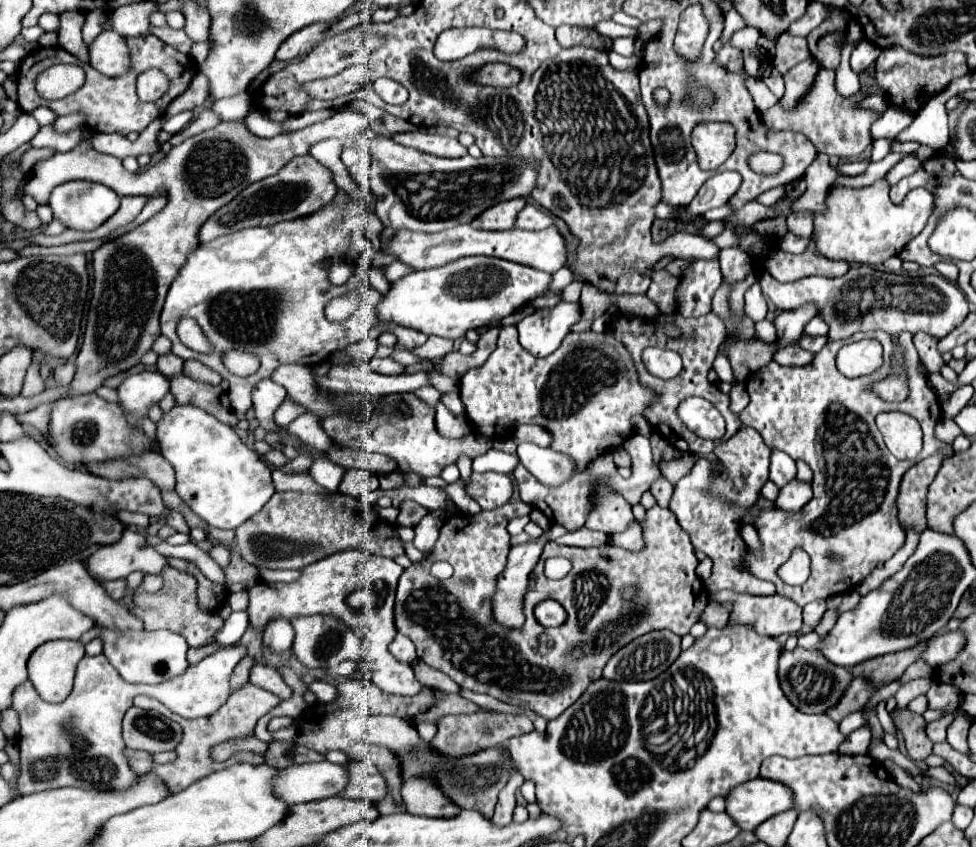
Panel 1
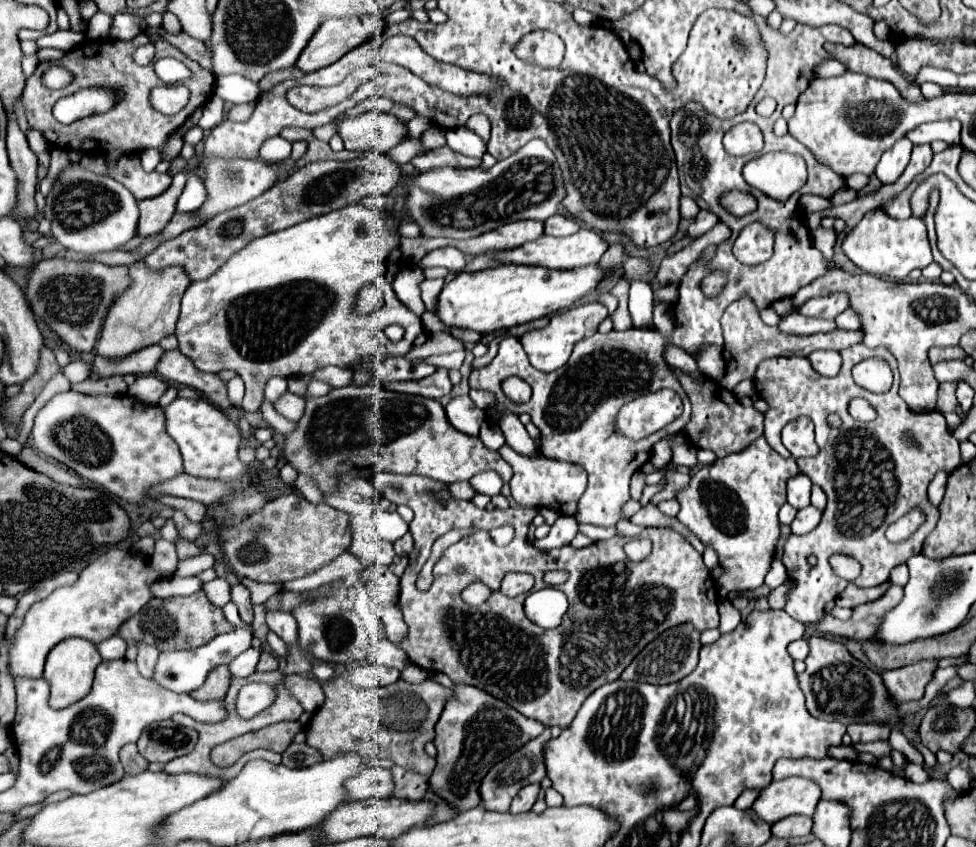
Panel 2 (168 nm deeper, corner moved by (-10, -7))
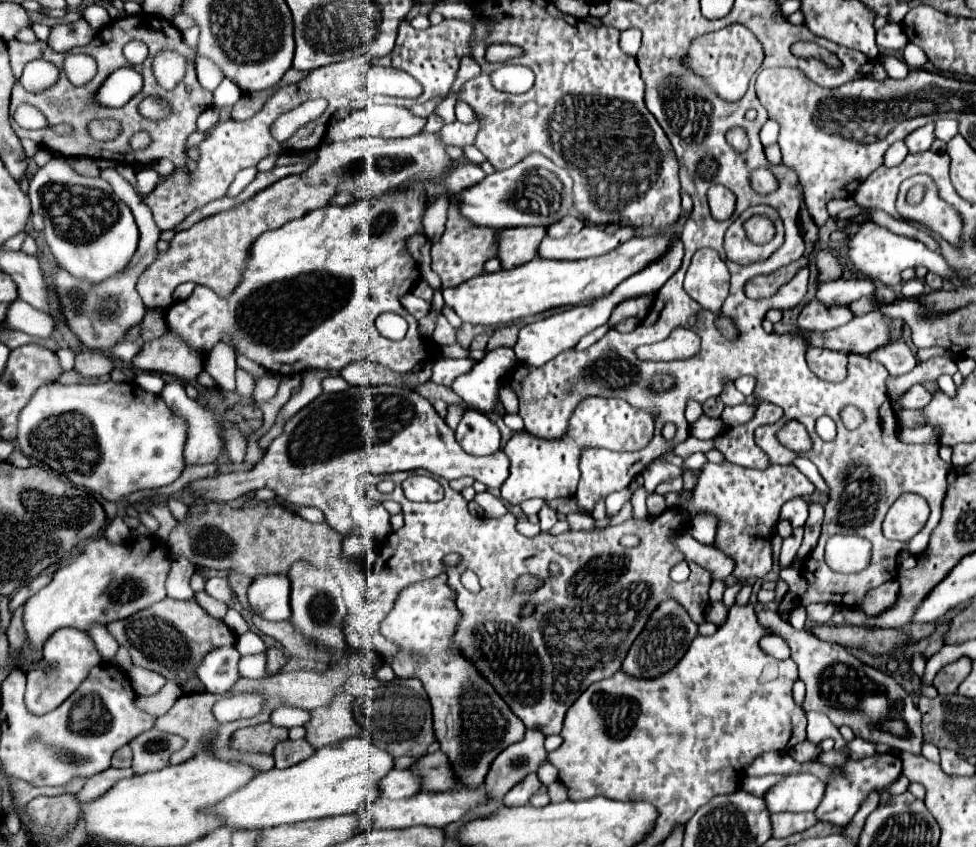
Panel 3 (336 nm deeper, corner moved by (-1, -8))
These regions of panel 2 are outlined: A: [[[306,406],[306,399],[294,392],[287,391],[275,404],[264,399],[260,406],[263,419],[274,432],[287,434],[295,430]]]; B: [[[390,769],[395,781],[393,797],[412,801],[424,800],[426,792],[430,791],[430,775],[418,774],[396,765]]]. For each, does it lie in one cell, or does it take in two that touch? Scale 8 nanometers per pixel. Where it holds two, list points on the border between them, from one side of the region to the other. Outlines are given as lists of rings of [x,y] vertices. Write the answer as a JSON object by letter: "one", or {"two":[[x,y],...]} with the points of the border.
{"A":{"two":[[274,404],[273,407],[276,410],[296,423]]},"B":"one"}

